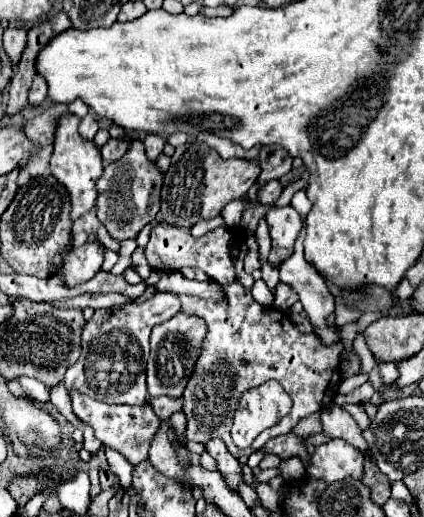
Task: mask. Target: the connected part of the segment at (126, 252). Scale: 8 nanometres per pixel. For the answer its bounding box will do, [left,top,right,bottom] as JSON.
[110,239,137,275]

